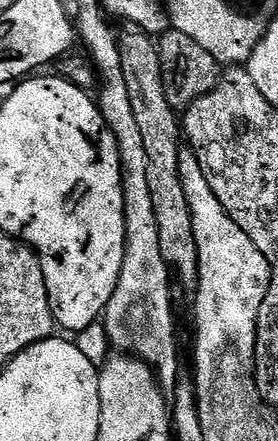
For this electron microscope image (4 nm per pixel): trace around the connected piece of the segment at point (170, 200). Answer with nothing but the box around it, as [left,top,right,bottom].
[119,28,199,292]

